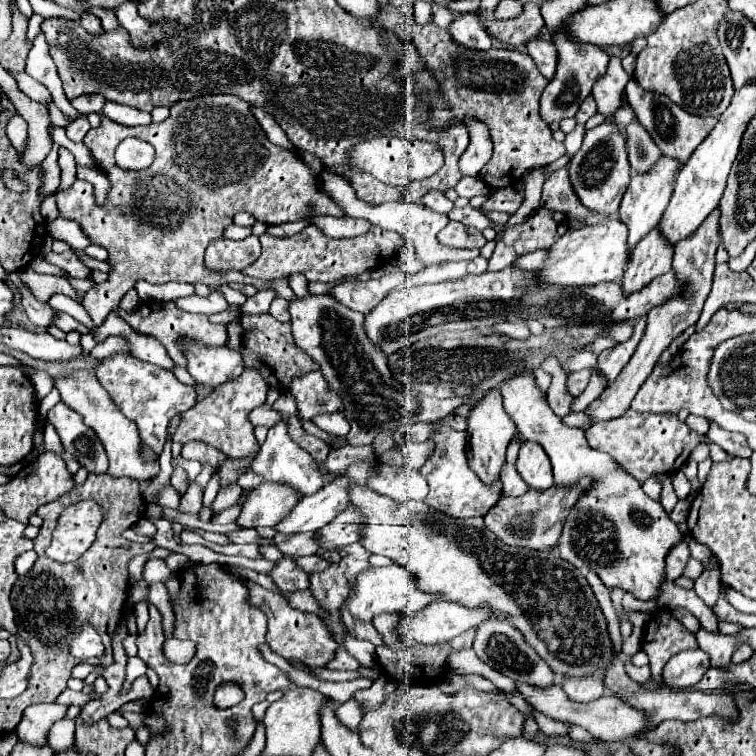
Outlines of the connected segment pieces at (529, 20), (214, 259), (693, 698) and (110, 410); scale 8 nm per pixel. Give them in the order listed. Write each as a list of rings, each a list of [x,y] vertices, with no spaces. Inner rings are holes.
[[[529,2],[529,4],[523,4],[523,14],[519,18],[513,18],[513,20],[485,18],[485,26],[489,28],[491,36],[499,38],[503,44],[517,48],[519,44],[525,44],[525,40],[539,36],[545,24],[539,12],[539,4]]]
[[[249,236],[241,242],[235,240],[213,240],[205,252],[205,268],[209,272],[225,276],[229,270],[243,270],[253,264],[261,254],[257,236]]]
[[[353,488],[353,506],[357,506],[365,518],[367,526],[363,532],[363,546],[371,550],[373,554],[383,554],[407,568],[417,576],[417,584],[421,590],[427,592],[439,592],[445,600],[461,600],[465,606],[481,606],[489,604],[493,612],[503,612],[511,624],[521,630],[525,640],[537,650],[537,654],[549,662],[551,670],[555,674],[567,674],[567,676],[585,676],[595,672],[597,668],[607,668],[605,676],[605,686],[611,692],[623,692],[621,700],[627,704],[645,710],[651,726],[663,720],[680,720],[684,722],[695,721],[701,716],[721,716],[723,720],[735,722],[739,718],[739,708],[737,702],[731,694],[725,696],[725,692],[699,692],[699,690],[659,690],[659,692],[649,692],[637,688],[637,684],[625,674],[623,662],[619,658],[613,660],[611,652],[611,640],[607,636],[607,624],[601,614],[601,608],[593,596],[593,590],[589,588],[589,582],[585,574],[575,568],[573,564],[561,560],[559,556],[547,552],[547,550],[531,550],[531,548],[519,548],[519,546],[507,546],[503,540],[499,540],[489,528],[485,528],[483,518],[451,518],[445,516],[443,512],[437,512],[425,504],[417,506],[421,514],[409,522],[409,506],[395,502],[389,496],[381,496],[373,492],[371,488]]]
[[[75,372],[75,374],[69,374],[67,378],[63,380],[57,380],[55,382],[57,390],[61,392],[61,400],[73,408],[75,412],[79,412],[85,420],[87,426],[91,426],[99,440],[103,442],[105,446],[105,452],[109,456],[109,470],[107,474],[113,476],[113,478],[121,478],[121,476],[129,476],[133,480],[141,480],[141,478],[155,478],[157,472],[159,472],[159,464],[151,464],[151,462],[145,462],[141,458],[141,440],[139,440],[139,432],[137,432],[137,426],[127,420],[113,404],[113,400],[109,398],[109,394],[101,388],[101,384],[95,380],[93,374],[89,372]]]

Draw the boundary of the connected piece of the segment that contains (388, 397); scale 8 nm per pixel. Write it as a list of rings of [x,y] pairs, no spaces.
[[[309,294],[305,298],[297,298],[291,302],[289,312],[295,344],[319,364],[329,390],[339,394],[343,402],[341,412],[351,424],[349,442],[355,446],[371,444],[377,434],[403,422],[435,422],[451,414],[459,404],[471,402],[471,396],[437,400],[431,396],[421,398],[421,394],[411,390],[407,394],[407,390],[397,380],[393,380],[387,368],[387,356],[381,352],[381,348],[377,348],[377,344],[369,340],[363,328],[365,316],[345,308],[327,294]]]

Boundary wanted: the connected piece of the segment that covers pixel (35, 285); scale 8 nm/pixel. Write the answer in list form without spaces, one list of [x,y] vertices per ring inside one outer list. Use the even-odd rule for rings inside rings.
[[[25,266],[23,270],[19,270],[19,278],[21,282],[31,290],[31,294],[37,300],[47,300],[51,298],[55,292],[67,294],[71,298],[77,300],[77,292],[71,288],[71,284],[65,278],[57,278],[57,276],[47,276],[47,274],[37,274],[35,270],[31,270],[29,266]]]

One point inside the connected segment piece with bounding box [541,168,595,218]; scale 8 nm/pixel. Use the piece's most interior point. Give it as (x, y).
(558, 194)

